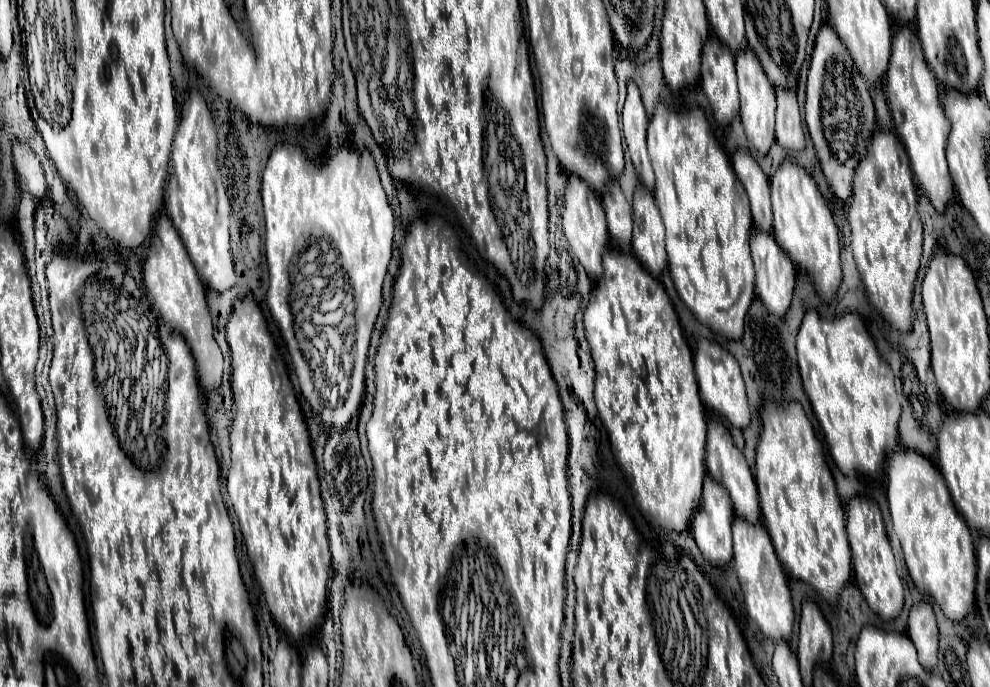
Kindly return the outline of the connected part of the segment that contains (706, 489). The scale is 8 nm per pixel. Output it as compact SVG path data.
M705 477L703 485L703 505L695 513L691 523L691 533L695 537L695 543L703 555L705 561L709 561L715 567L725 567L731 561L731 523L733 523L733 509L731 499L727 497L727 489L721 485L715 485L711 477Z

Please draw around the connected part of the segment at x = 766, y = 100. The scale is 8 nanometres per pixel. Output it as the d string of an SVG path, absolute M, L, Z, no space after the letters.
M743 47L739 55L735 55L735 63L737 63L739 99L741 99L739 115L741 115L745 135L757 155L767 155L769 147L775 143L775 89L769 83L767 75L763 73L759 59L755 57L755 53L751 53L749 47Z

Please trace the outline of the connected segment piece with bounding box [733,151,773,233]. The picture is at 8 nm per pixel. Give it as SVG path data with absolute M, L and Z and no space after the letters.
M737 151L733 155L733 169L737 179L743 183L749 203L751 203L751 213L753 213L753 227L757 231L771 233L771 199L769 199L769 181L763 175L761 167L757 161L743 151Z

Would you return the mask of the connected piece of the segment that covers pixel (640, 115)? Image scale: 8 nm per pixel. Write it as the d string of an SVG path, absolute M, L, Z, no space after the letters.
M629 81L627 85L627 99L621 111L621 125L623 125L623 135L629 147L629 155L631 161L635 165L635 171L639 175L641 185L647 191L653 191L653 169L651 169L651 161L647 155L647 145L645 145L645 137L647 137L647 123L649 117L645 113L639 89L633 81Z

